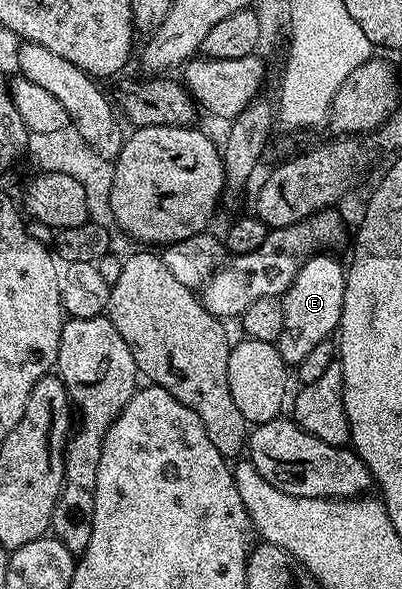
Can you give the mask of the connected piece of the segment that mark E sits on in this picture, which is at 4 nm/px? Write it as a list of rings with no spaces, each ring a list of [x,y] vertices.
[[[328,253],[312,256],[302,265],[302,269],[298,269],[294,281],[282,296],[284,320],[282,333],[275,342],[284,363],[300,364],[318,345],[318,341],[329,338],[339,328],[345,274],[345,264],[340,264],[336,257]]]

